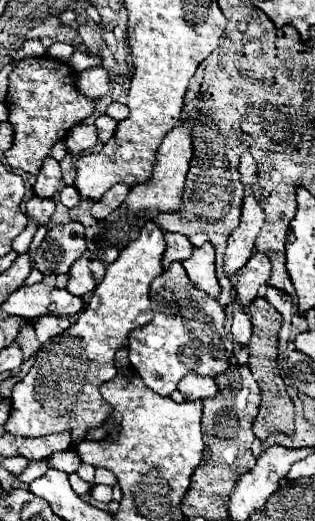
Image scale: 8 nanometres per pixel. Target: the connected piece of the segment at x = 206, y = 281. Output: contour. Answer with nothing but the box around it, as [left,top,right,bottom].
[182,243,220,297]

